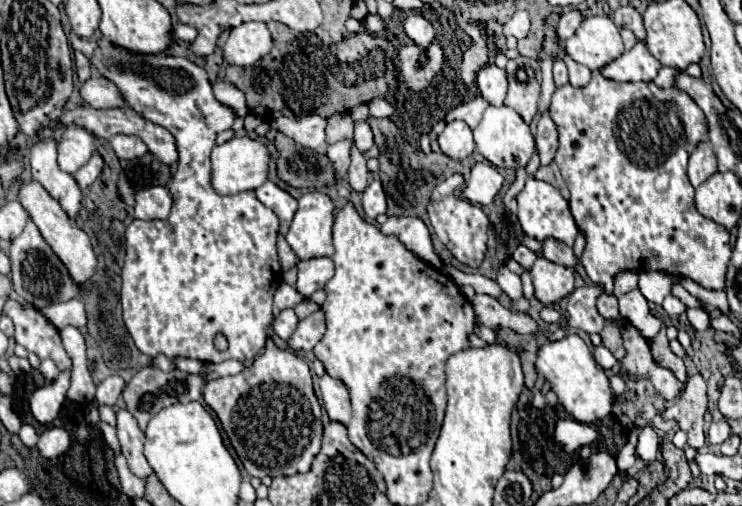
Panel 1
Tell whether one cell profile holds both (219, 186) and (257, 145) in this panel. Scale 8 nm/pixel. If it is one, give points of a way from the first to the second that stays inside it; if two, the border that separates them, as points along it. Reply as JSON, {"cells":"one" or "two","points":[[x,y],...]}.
{"cells":"one","points":[[252,146]]}

